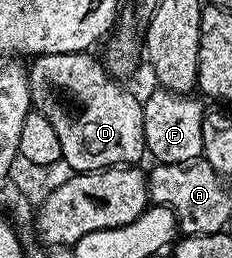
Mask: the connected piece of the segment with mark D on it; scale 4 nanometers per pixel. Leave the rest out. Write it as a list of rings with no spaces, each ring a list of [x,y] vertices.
[[[91,52],[82,53],[59,53],[58,55],[46,55],[41,53],[31,58],[32,65],[27,66],[28,86],[30,87],[30,99],[32,100],[33,110],[42,115],[46,115],[46,119],[50,119],[50,123],[54,126],[54,131],[58,134],[58,143],[62,143],[62,161],[65,166],[69,165],[69,170],[76,173],[93,173],[99,169],[115,169],[117,167],[132,167],[137,164],[136,161],[141,156],[145,156],[144,147],[144,107],[141,98],[135,97],[128,89],[123,89],[119,80],[113,79],[107,68],[99,60],[92,58]]]

